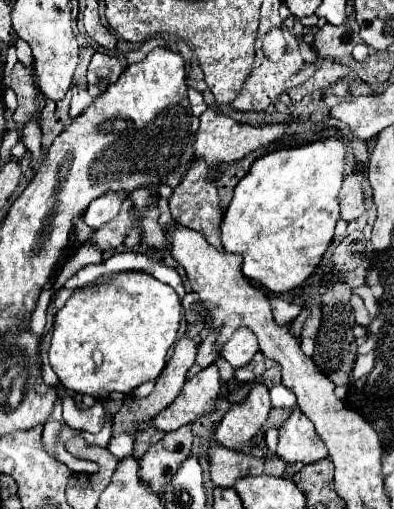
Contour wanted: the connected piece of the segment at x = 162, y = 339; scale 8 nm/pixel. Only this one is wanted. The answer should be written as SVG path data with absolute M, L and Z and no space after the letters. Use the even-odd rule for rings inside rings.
M127 271L71 293L55 315L49 349L51 369L65 389L87 393L99 401L115 393L129 395L135 387L155 381L169 347L177 341L183 307L173 287L149 273Z

